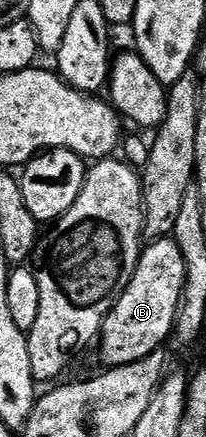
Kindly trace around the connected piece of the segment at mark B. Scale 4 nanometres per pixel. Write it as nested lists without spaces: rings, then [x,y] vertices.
[[[156,238],[152,244],[140,253],[140,261],[136,263],[136,269],[132,275],[132,281],[126,286],[122,298],[110,310],[100,327],[98,345],[100,344],[100,356],[105,360],[108,368],[117,368],[138,362],[146,358],[152,352],[161,347],[160,344],[167,336],[173,335],[176,326],[176,314],[180,311],[180,305],[184,298],[184,283],[186,282],[186,262],[182,258],[182,250],[171,238]]]

